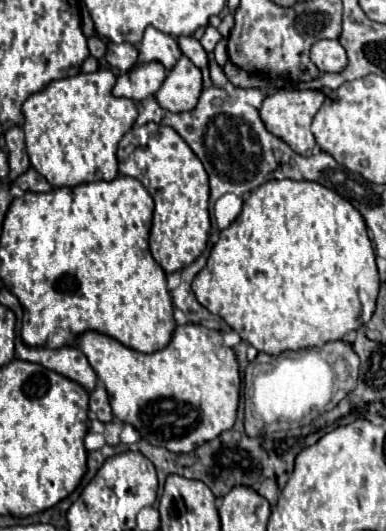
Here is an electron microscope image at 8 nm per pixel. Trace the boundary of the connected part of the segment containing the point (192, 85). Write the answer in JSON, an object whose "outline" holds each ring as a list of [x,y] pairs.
{"outline":[[[183,56],[175,64],[175,68],[167,74],[155,98],[159,106],[169,112],[187,112],[197,106],[201,92],[203,92],[201,70]]]}

